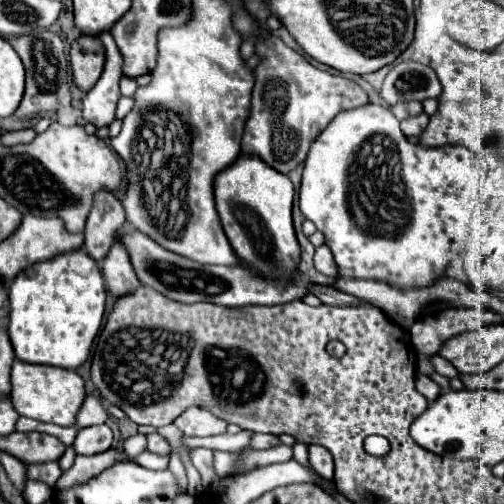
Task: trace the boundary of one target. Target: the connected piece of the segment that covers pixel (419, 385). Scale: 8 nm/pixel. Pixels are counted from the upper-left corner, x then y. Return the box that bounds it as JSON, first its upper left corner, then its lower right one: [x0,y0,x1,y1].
[416,376,440,402]

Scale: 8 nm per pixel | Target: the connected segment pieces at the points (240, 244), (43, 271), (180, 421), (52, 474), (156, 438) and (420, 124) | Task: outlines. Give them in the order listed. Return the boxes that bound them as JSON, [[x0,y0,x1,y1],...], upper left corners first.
[[214,156,300,280],[8,250,106,370],[174,408,230,436],[28,462,62,488],[148,432,172,454],[400,112,428,136]]

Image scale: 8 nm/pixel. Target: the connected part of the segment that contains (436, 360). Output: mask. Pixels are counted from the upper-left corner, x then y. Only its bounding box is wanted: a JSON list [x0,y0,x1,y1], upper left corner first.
[430,354,458,378]

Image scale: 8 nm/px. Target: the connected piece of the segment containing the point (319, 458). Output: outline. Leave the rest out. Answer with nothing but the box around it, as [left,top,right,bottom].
[310,446,334,480]

